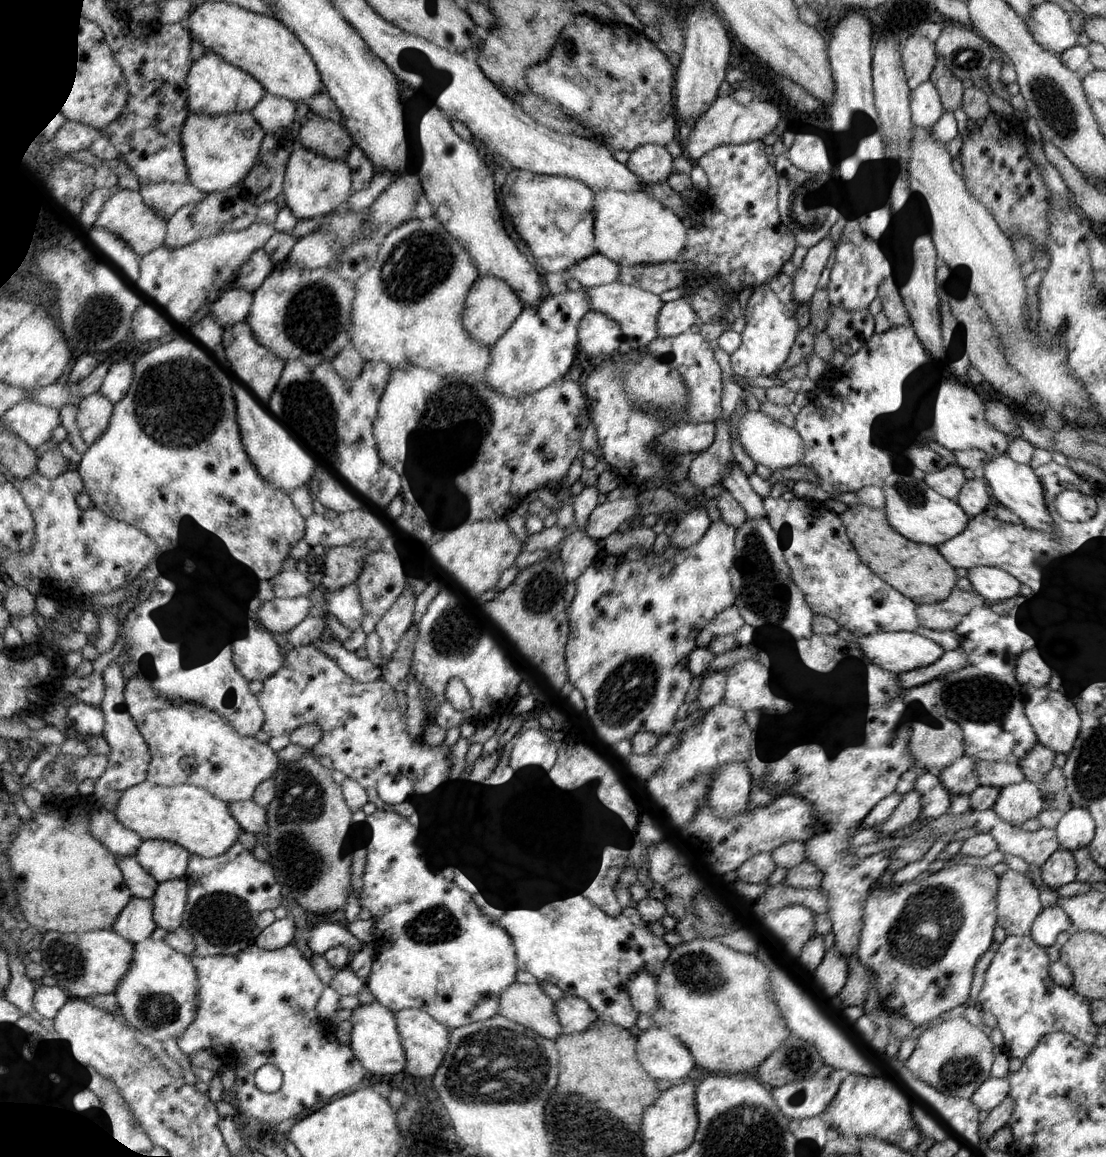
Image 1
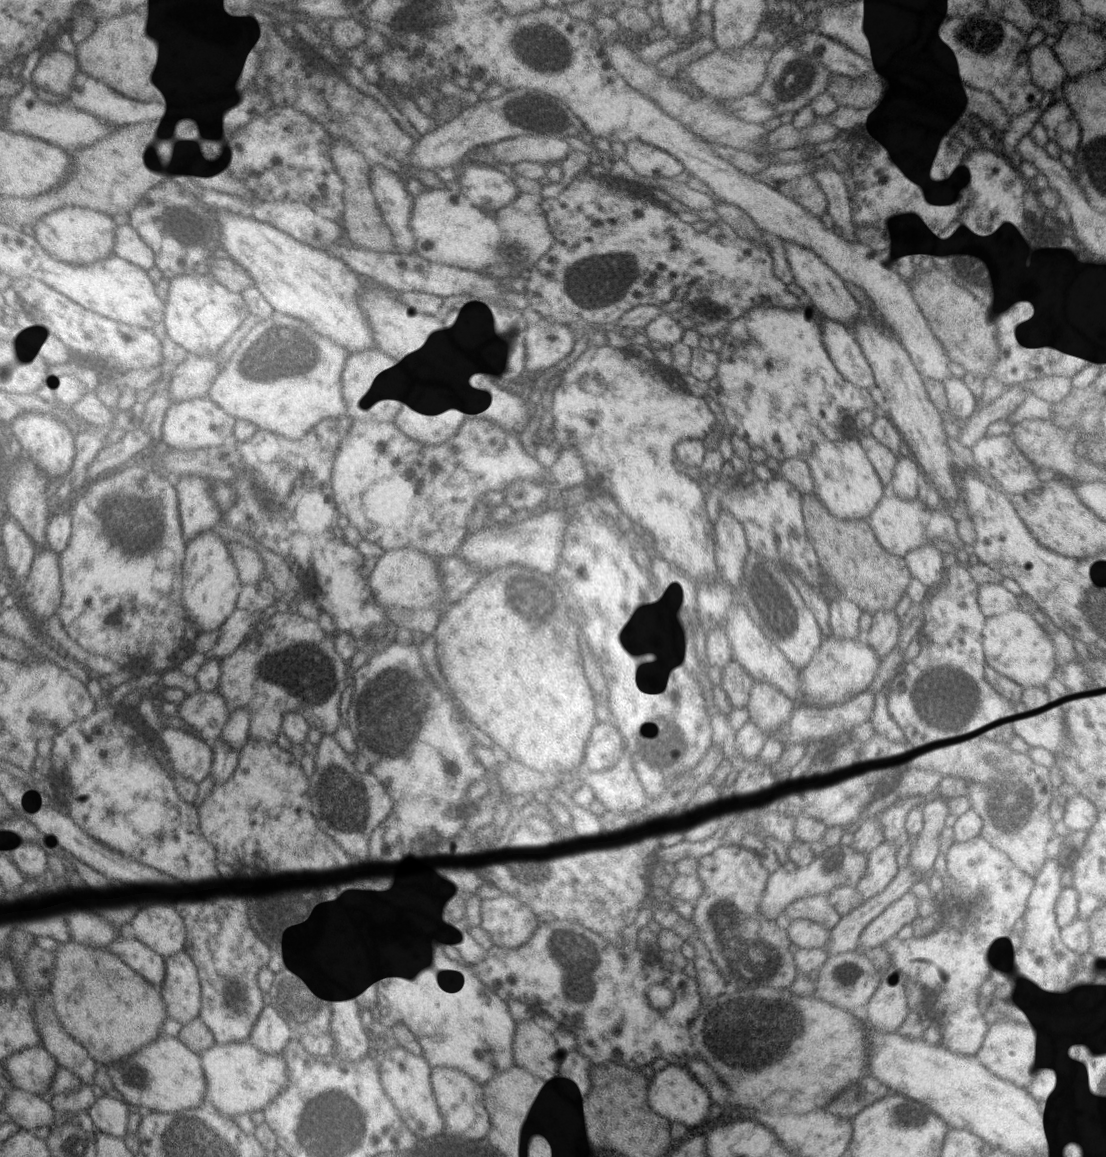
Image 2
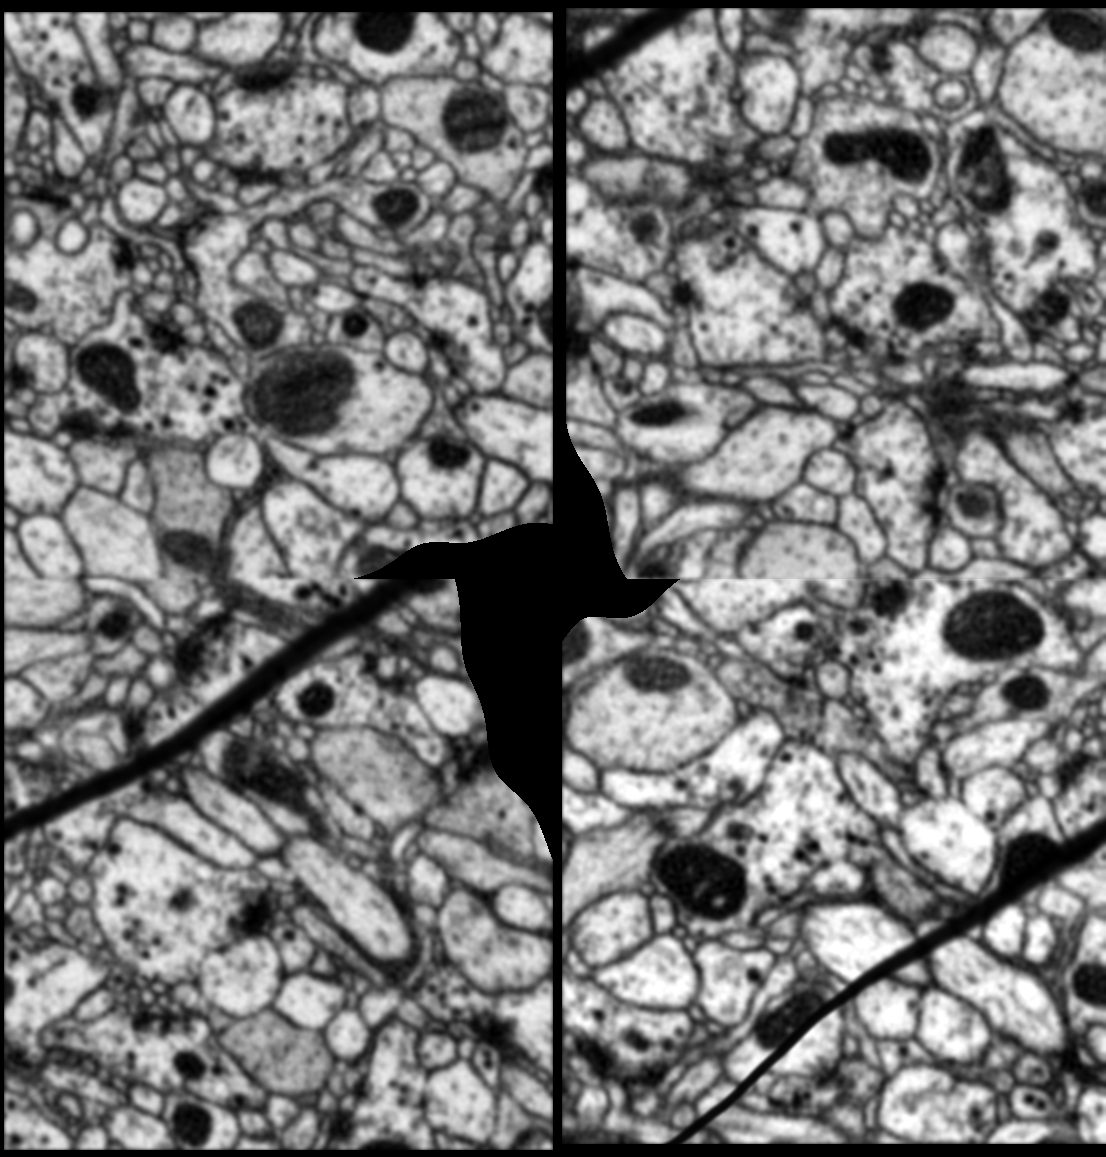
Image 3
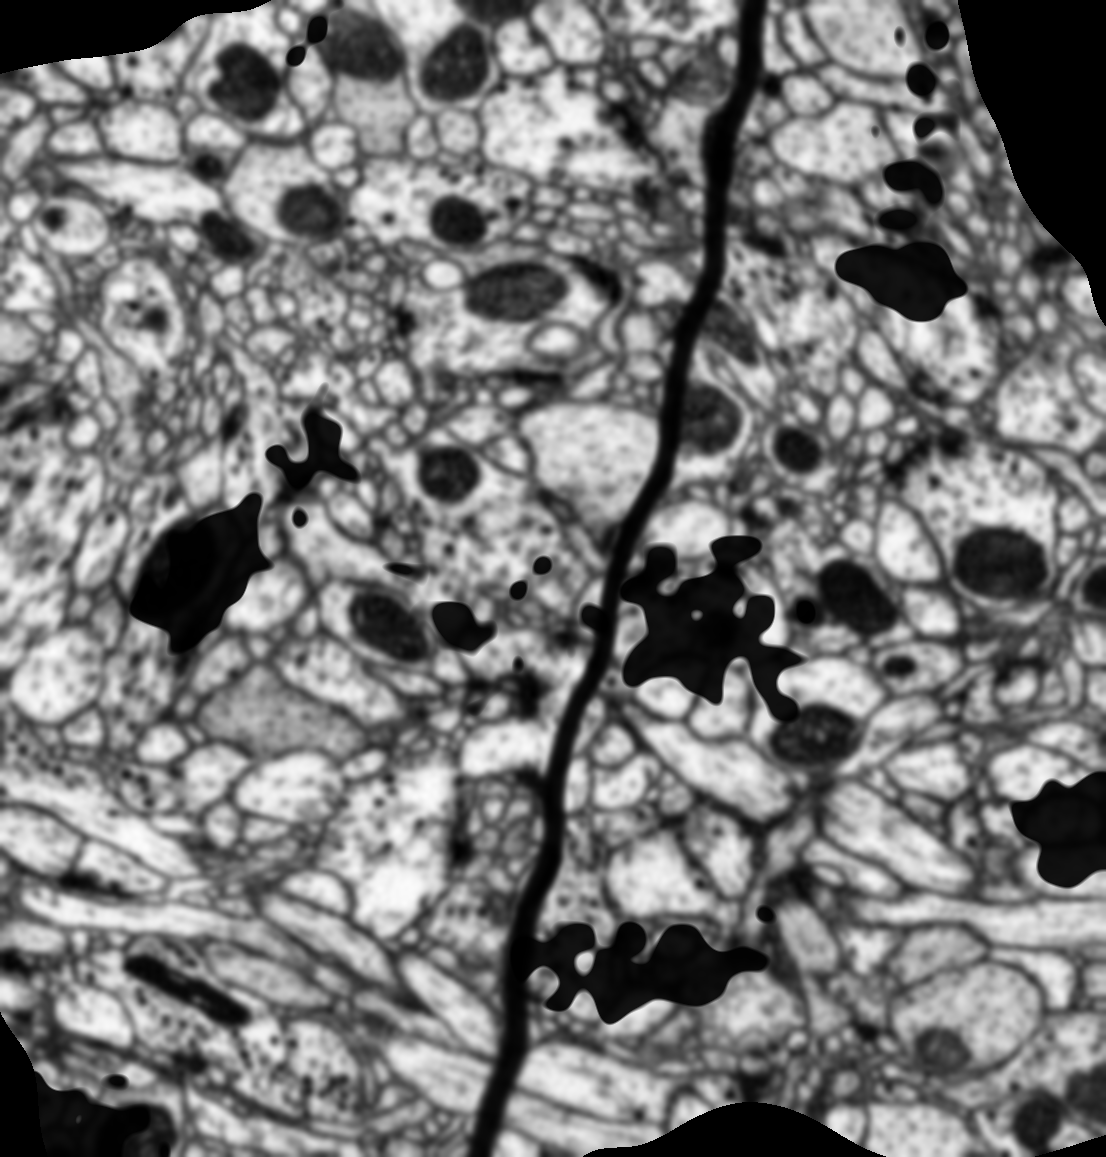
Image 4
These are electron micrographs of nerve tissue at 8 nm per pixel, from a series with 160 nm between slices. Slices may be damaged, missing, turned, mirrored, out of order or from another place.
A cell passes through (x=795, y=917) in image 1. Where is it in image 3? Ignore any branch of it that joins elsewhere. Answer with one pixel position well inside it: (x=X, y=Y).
(x=288, y=269)

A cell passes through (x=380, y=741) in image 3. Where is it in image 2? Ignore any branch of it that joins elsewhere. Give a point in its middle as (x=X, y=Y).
(x=966, y=333)

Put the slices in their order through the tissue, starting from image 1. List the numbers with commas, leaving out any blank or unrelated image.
1, 4, 2, 3

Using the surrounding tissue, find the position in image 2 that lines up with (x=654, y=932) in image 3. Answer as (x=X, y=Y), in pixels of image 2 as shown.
(x=130, y=258)

